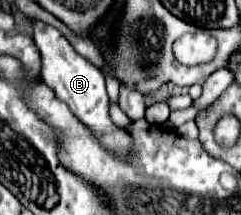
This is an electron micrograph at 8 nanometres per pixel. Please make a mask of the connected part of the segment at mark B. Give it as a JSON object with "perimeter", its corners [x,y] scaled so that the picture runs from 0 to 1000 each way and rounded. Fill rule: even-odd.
{"perimeter":[[[141,93],[133,130],[141,130],[133,177],[174,260],[174,372],[232,428],[232,447],[249,465],[266,465],[299,502],[299,521],[324,540],[324,558],[365,577],[365,595],[390,623],[407,623],[423,670],[465,716],[481,716],[498,735],[531,735],[539,726],[539,633],[515,605],[498,605],[448,540],[448,437],[440,437],[440,400],[432,400],[432,344],[382,288],[365,288],[349,260],[332,260],[299,223],[299,205],[266,177],[266,158],[249,140],[232,140],[224,121],[183,112],[174,93]]]}

